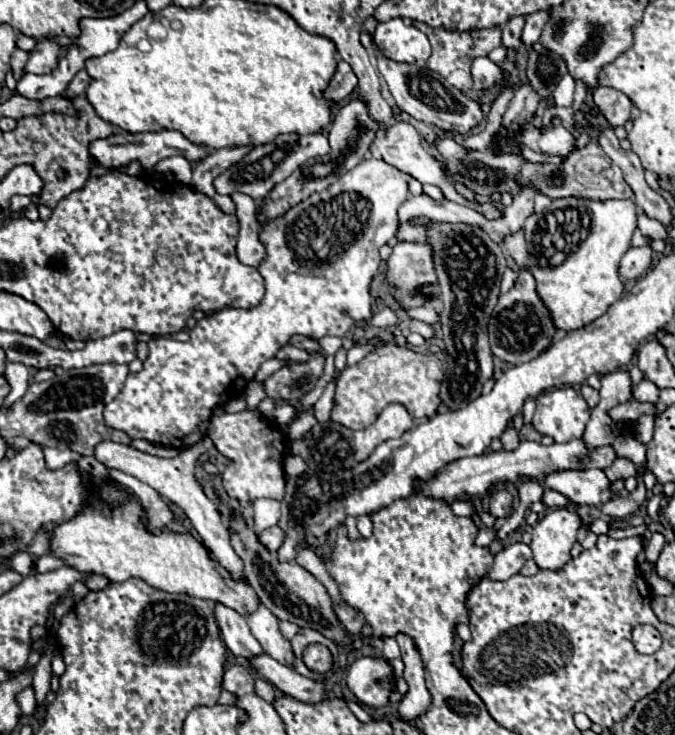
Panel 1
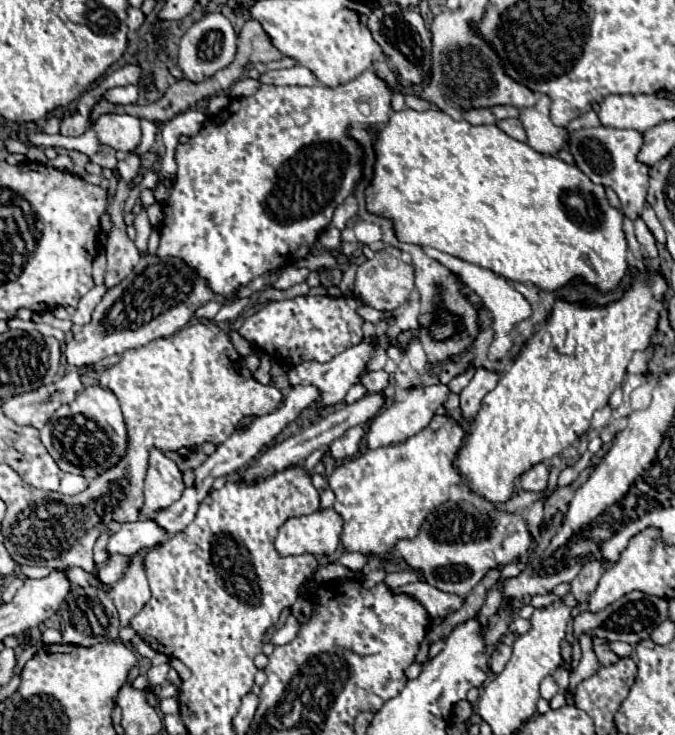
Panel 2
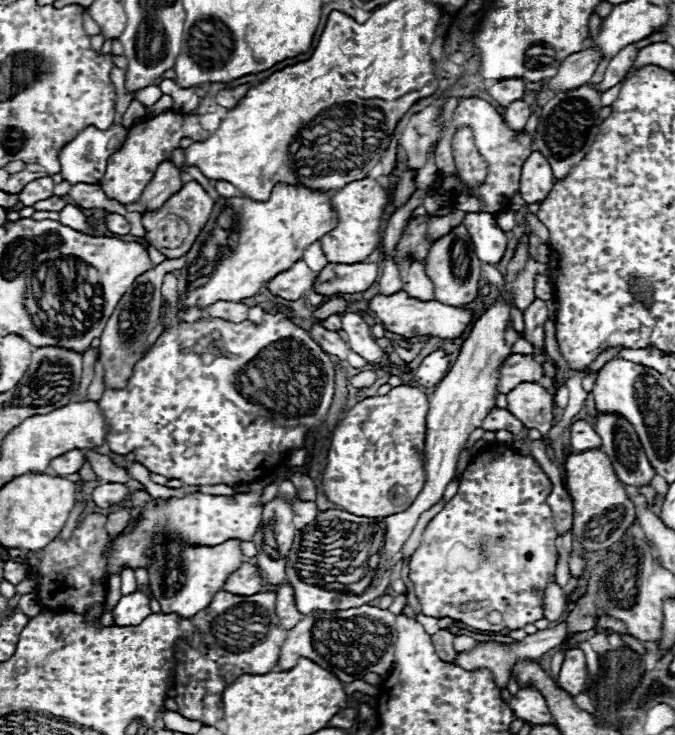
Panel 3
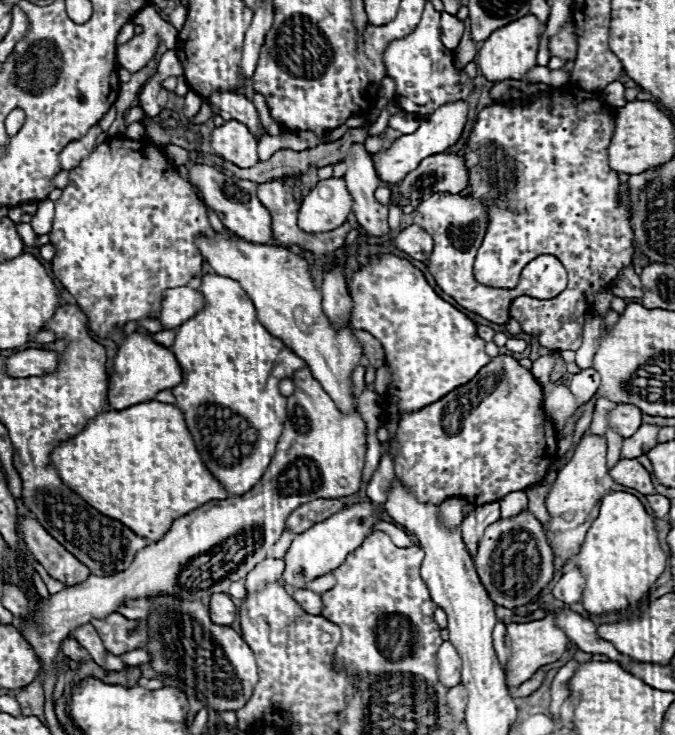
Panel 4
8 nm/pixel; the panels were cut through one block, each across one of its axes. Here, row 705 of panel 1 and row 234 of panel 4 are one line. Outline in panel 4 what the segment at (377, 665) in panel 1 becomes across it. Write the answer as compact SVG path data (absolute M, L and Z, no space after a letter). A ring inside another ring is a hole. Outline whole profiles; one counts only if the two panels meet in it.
M354 144L350 148L346 170L346 186L352 196L352 214L358 220L358 228L366 236L382 238L388 234L388 208L374 198L374 190L378 188L378 176L374 170L374 162L362 144Z

